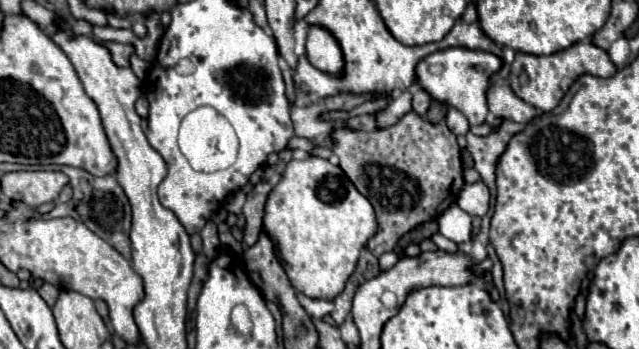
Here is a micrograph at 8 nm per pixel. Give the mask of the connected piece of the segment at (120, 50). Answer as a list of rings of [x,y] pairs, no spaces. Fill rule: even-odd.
[[[102,41],[102,45],[106,45],[112,53],[112,59],[116,65],[128,67],[130,65],[130,55],[134,53],[134,47],[130,43],[114,43],[114,41]]]

